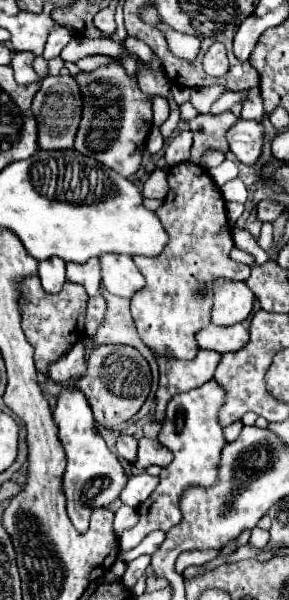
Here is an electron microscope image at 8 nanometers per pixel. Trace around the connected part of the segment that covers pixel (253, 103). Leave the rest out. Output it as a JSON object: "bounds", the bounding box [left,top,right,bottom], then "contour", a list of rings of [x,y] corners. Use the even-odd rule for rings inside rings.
{"bounds":[242,87,264,121],"contour":[[[252,87],[246,93],[244,99],[244,107],[242,107],[242,119],[254,119],[254,121],[262,121],[264,117],[264,107],[262,107],[262,99],[260,99],[260,89]]]}

